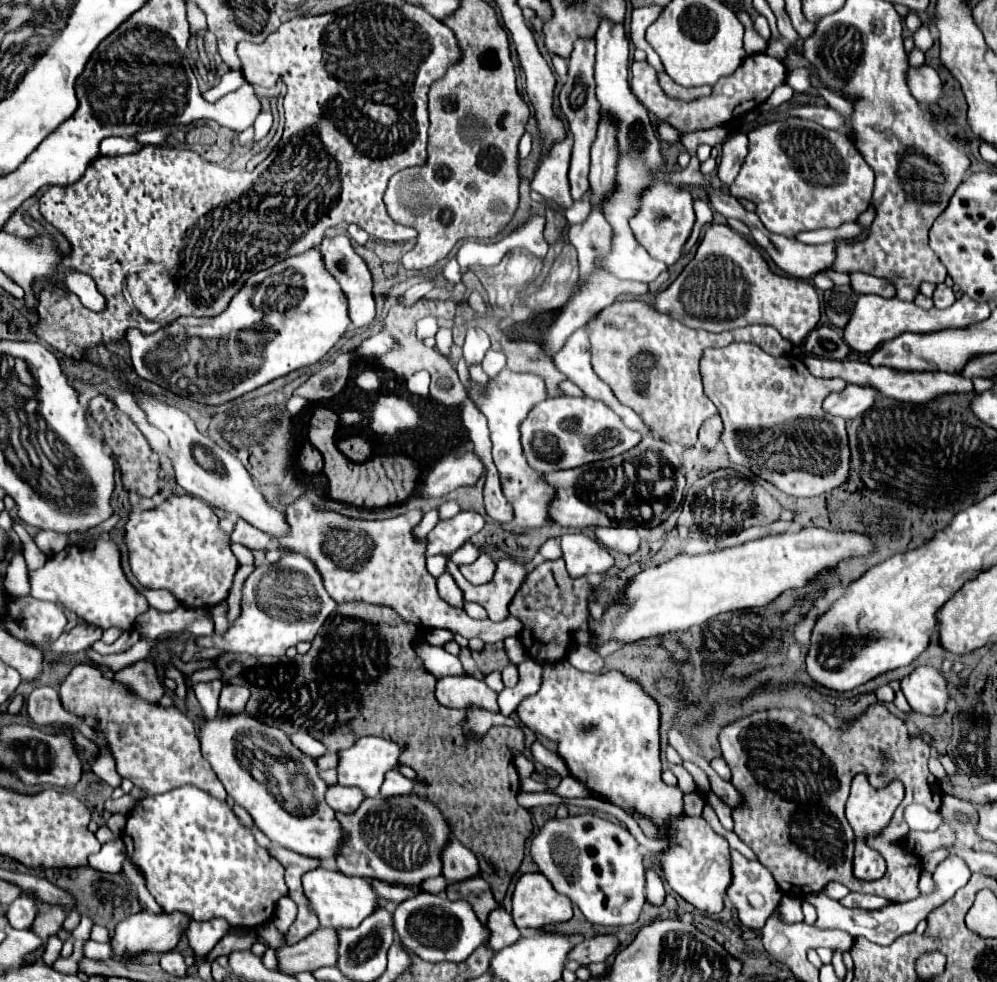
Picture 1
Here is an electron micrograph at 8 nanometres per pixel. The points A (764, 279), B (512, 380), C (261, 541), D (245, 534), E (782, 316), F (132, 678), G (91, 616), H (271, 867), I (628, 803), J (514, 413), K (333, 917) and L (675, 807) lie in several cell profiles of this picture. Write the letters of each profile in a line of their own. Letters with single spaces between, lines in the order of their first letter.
A E
B J
C D
F
G
H
I L
K

